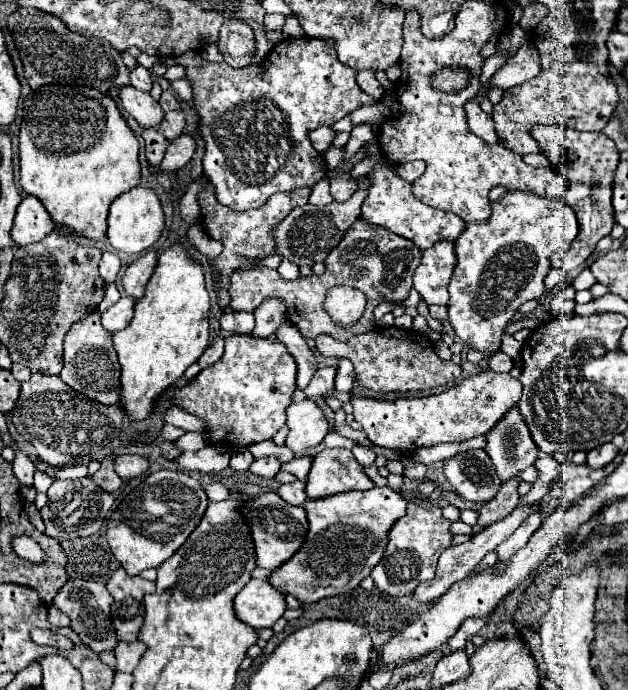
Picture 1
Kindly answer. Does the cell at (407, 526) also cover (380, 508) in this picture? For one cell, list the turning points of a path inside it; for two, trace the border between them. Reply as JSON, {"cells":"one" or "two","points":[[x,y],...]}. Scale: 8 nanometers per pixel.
{"cells":"two","points":[[370,576],[371,570],[383,557],[383,552],[387,547],[389,530],[399,518],[406,514],[408,500]]}

